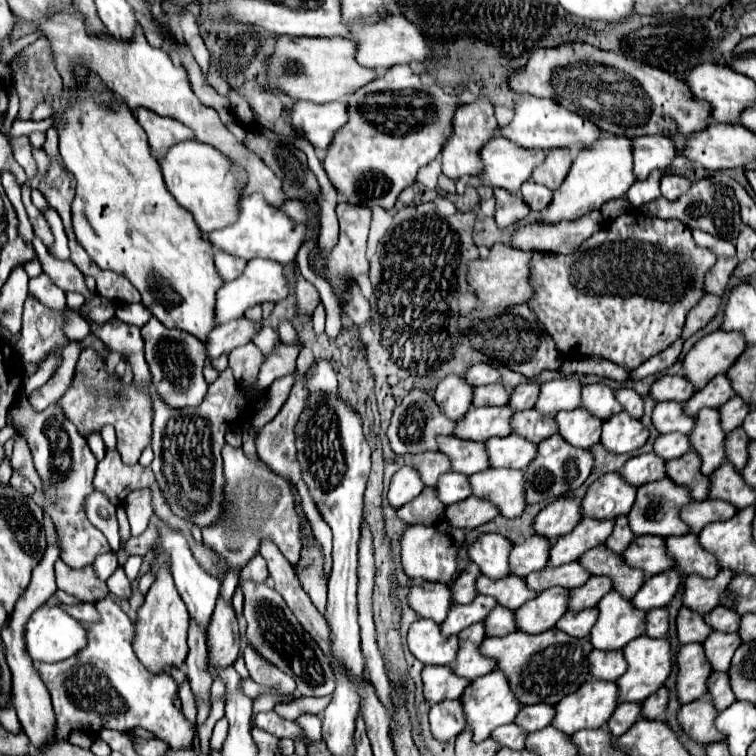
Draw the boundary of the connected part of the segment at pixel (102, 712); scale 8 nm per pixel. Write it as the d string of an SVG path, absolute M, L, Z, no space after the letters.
M104 598L96 602L96 608L102 620L98 624L84 624L88 630L88 646L80 654L52 664L36 662L36 670L52 696L56 738L66 740L72 730L98 734L104 728L126 732L142 726L174 750L194 748L194 724L174 704L178 694L176 680L166 670L152 674L142 666L132 650L134 624L116 602Z

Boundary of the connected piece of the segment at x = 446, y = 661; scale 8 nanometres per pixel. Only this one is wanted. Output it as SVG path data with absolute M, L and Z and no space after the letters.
M422 618L410 624L406 642L408 650L426 666L450 666L458 650L458 636L442 638L438 624Z

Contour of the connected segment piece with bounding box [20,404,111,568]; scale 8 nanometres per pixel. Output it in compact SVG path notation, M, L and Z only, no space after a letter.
M52 404L44 412L36 412L36 416L22 416L22 434L32 450L36 472L42 480L44 494L44 514L54 522L58 530L58 546L60 558L70 568L82 568L92 564L96 557L111 550L106 537L95 528L84 512L84 500L94 492L92 478L96 474L96 458L90 452L86 440L78 434L78 430L60 414L60 406Z

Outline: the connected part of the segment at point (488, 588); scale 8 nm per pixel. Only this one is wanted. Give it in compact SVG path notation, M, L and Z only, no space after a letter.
M484 576L476 578L476 592L484 596L492 596L498 604L510 610L518 610L522 604L528 600L536 598L538 594L532 592L522 578L516 576L506 576L500 580L490 580Z

